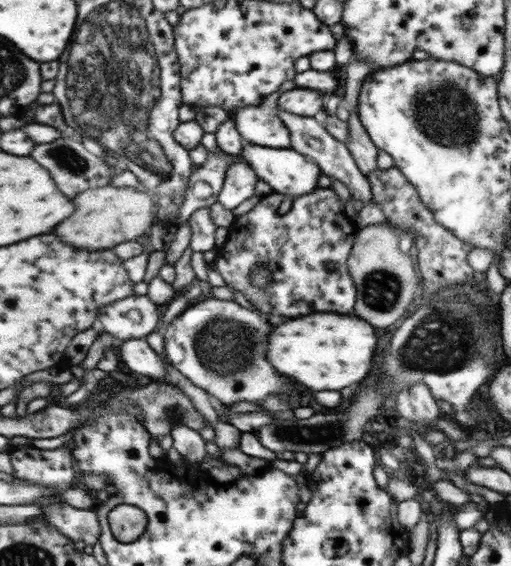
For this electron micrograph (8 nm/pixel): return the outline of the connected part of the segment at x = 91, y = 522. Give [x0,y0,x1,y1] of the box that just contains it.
[40,501,101,546]

